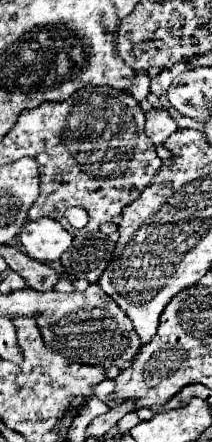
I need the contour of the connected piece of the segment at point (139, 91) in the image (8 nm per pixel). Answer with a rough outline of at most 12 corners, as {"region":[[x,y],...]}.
{"region":[[136,73],[136,83],[128,89],[132,97],[144,101],[148,97],[146,73]]}

